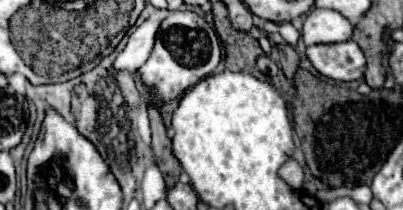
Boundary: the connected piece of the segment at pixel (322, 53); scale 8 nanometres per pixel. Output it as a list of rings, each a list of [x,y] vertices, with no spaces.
[[[347,40],[339,44],[315,44],[307,46],[307,58],[327,78],[339,82],[351,82],[363,78],[365,72],[365,56],[357,42]]]

